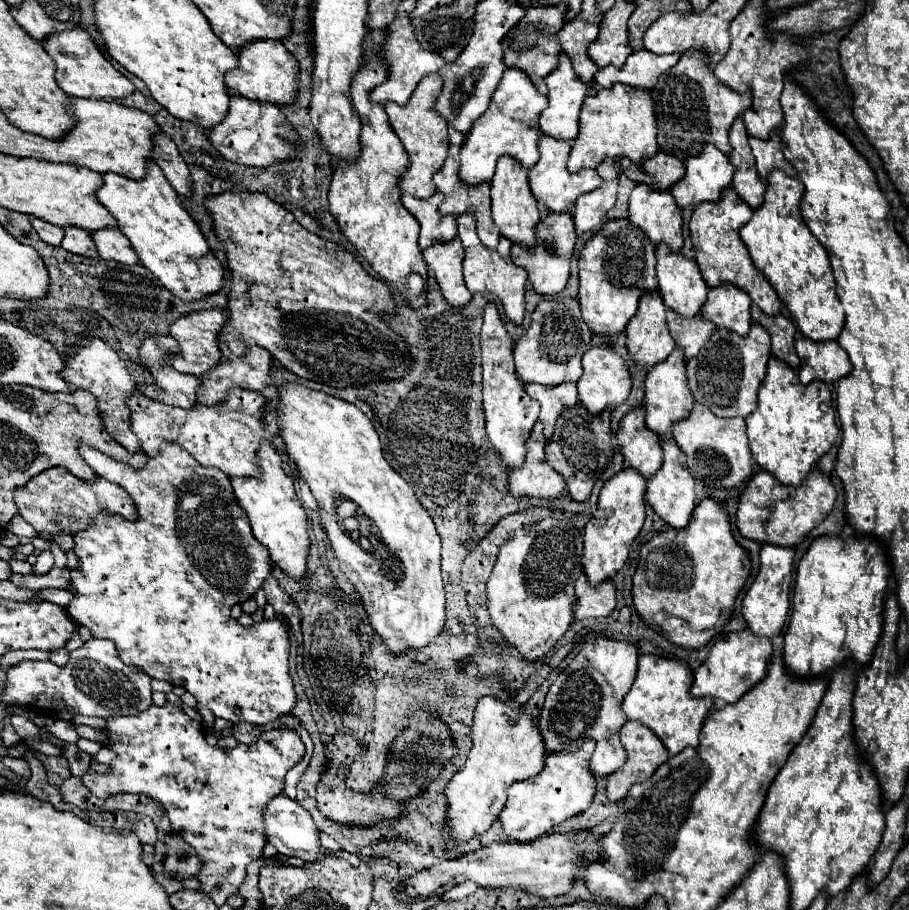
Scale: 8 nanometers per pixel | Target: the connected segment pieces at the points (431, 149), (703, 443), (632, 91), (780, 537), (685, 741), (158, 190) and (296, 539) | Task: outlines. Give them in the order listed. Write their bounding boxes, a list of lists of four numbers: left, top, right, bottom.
[[384,74,448,198],[672,404,752,490],[568,84,658,172],[736,468,836,548],[622,654,714,754],[98,162,224,302],[232,440,310,580]]

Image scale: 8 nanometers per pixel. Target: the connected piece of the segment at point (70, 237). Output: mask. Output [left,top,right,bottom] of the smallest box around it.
[62,228,100,260]

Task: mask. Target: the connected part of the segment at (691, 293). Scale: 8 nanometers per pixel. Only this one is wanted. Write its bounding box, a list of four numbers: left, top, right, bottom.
[656,244,708,318]

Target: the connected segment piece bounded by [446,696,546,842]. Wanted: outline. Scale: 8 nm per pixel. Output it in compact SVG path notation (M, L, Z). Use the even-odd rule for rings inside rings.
M484 696L478 700L470 738L472 748L468 760L446 786L448 828L452 832L452 842L466 842L484 834L504 808L508 786L536 776L544 768L546 760L546 744L536 718L522 708L506 706L496 696Z

